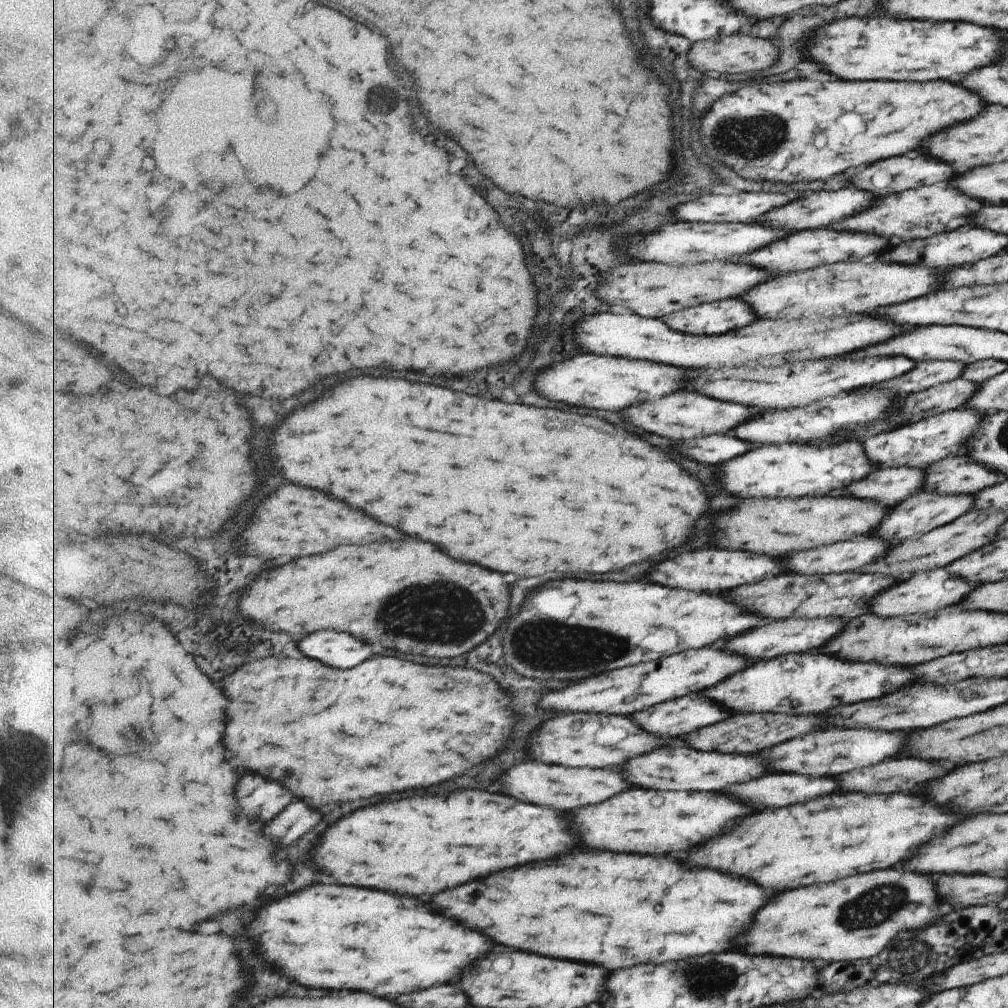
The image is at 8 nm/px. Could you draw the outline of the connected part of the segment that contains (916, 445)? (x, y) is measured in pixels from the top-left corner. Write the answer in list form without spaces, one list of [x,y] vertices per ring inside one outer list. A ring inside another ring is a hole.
[[[967,408],[943,411],[935,416],[899,425],[896,429],[871,435],[861,442],[866,459],[875,468],[911,467],[923,469],[947,456],[965,454],[964,444],[974,430],[982,423],[983,415],[976,415]]]

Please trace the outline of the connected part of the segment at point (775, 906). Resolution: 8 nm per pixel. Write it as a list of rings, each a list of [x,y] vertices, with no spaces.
[[[891,868],[831,884],[787,890],[759,910],[759,916],[739,946],[749,954],[789,956],[811,962],[848,963],[871,958],[885,948],[897,932],[927,926],[927,922],[951,910],[937,904],[931,890],[933,882],[927,876]]]

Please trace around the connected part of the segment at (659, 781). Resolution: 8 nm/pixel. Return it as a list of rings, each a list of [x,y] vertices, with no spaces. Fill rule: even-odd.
[[[663,745],[657,750],[641,754],[623,764],[623,774],[629,784],[651,790],[725,790],[737,782],[749,782],[765,774],[765,764],[755,756],[737,756],[737,754],[719,754],[719,752],[697,752],[689,748],[675,748]]]

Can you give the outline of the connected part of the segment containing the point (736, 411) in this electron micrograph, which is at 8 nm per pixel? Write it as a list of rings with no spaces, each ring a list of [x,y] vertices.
[[[679,389],[673,394],[662,396],[654,401],[644,402],[623,410],[633,426],[639,426],[651,434],[667,436],[671,440],[685,440],[685,438],[699,438],[709,434],[727,434],[735,426],[743,424],[747,418],[753,416],[753,410],[745,405],[725,402],[708,397],[693,390]]]

